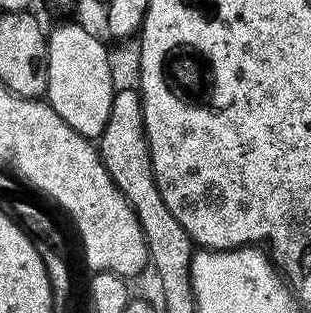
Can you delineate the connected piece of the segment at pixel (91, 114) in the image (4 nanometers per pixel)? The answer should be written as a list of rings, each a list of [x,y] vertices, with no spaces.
[[[58,25],[48,33],[46,66],[46,97],[56,115],[80,135],[91,139],[101,137],[116,92],[114,73],[110,70],[110,53],[105,43],[82,25]]]

